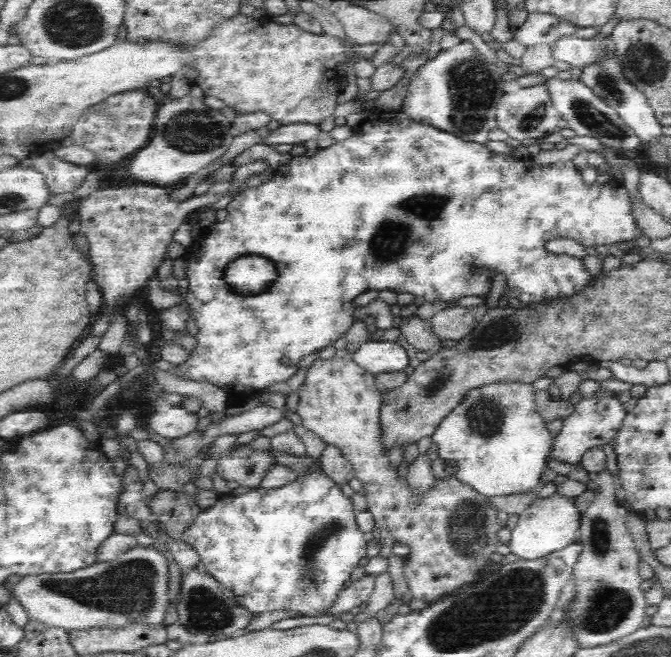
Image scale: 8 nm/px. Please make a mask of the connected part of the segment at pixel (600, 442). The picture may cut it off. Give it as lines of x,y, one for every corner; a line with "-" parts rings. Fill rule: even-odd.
608,392
602,398
585,398
576,404
574,412
563,421
563,427
553,438
551,451
547,456
546,468
550,468
550,462
561,462
576,466
582,455
594,446
603,446
615,440
620,430
622,421
626,416
622,402
618,401
616,394

